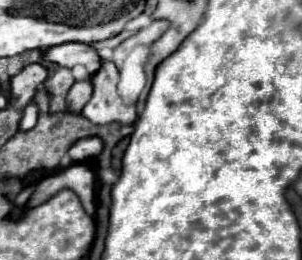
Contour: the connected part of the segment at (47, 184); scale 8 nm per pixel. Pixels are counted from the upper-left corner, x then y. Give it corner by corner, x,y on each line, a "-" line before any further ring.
71,165
63,171
57,171
49,177
45,177
25,203
25,209
33,209
53,195
57,195
61,189
71,189
79,195
85,211
89,215
95,213
95,173
91,171
89,165

